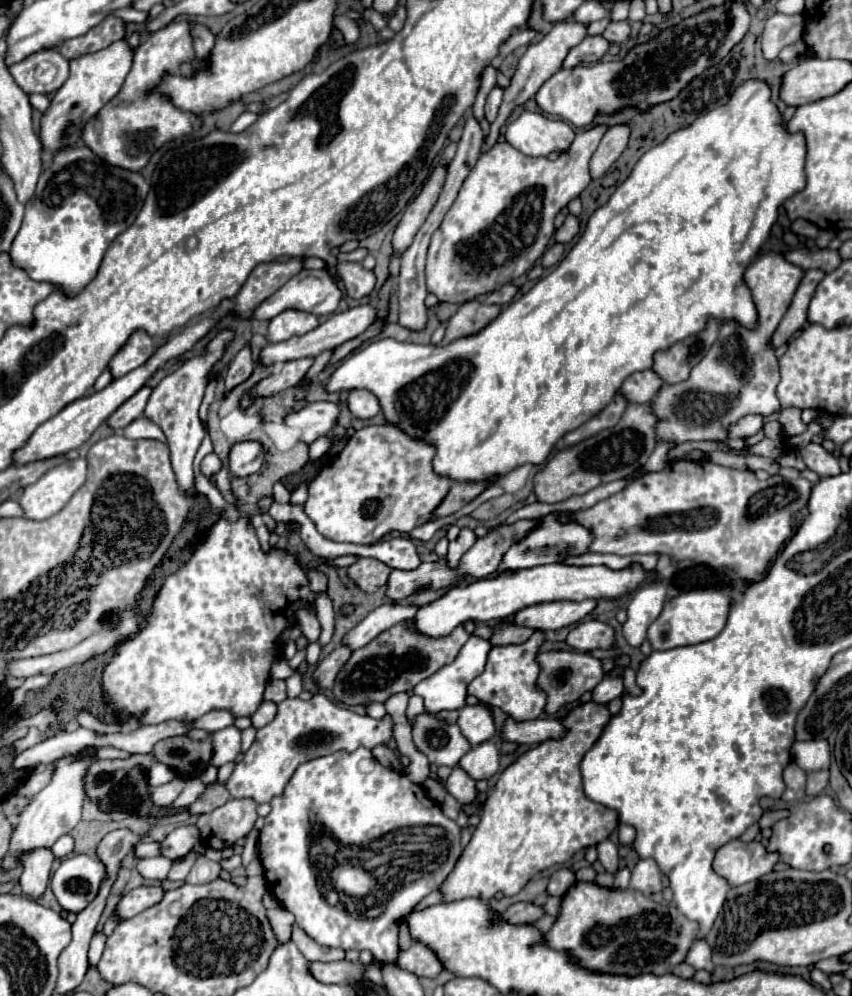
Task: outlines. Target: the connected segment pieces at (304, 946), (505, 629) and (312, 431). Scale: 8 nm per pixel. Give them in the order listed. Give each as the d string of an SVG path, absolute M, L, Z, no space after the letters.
M296 923L292 925L292 941L298 945L298 949L302 951L302 955L308 961L340 961L344 957L344 953L340 949L324 947L324 945L318 945L316 941L312 941Z
M490 625L490 643L492 645L520 645L528 641L528 627L516 627L516 625Z
M316 401L304 405L298 411L290 411L284 417L284 423L288 427L296 427L302 431L300 441L312 443L318 437L326 435L336 425L338 415L340 415L340 405L330 401Z

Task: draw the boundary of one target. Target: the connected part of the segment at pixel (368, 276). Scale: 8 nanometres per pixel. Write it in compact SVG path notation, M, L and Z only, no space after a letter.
M338 263L338 273L346 287L346 293L352 299L362 299L372 293L376 285L376 275L366 271L360 263Z

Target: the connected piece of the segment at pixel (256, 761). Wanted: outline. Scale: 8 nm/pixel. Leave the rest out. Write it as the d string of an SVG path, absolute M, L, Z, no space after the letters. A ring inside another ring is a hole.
M316 693L312 699L302 701L302 699L284 699L282 703L278 703L278 713L276 717L262 729L258 729L256 741L252 743L252 747L244 753L242 761L236 763L230 779L226 781L226 789L230 793L232 799L254 799L256 803L270 803L272 797L282 795L286 783L290 781L290 777L294 775L296 767L304 761L316 759L316 757L324 757L330 755L334 751L356 751L358 747L376 747L376 745L384 745L388 743L388 739L392 739L392 719L390 715L386 715L386 719L376 721L368 715L356 715L350 709L342 709L336 703L332 703L328 697L324 697L322 693Z

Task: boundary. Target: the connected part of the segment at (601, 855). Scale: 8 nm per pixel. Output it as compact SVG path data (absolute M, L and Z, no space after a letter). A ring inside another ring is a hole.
M604 839L600 841L600 845L596 845L598 849L598 861L606 867L606 871L610 873L618 873L618 847L610 841L610 839Z

